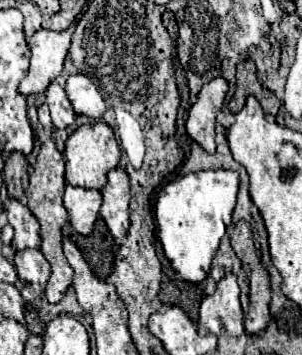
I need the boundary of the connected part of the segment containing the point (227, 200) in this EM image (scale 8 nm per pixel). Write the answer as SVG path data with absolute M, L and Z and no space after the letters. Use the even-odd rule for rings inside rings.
M201 170L169 182L155 198L157 234L173 270L187 282L207 278L211 260L225 236L227 222L235 208L239 174L233 170Z

